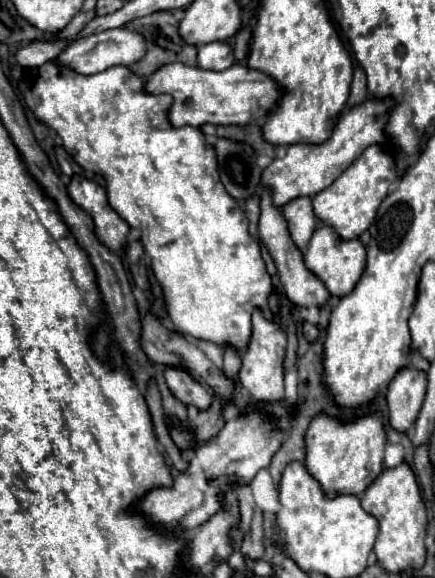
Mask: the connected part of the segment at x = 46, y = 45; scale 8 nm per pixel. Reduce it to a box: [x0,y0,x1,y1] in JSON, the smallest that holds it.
[17,42,69,68]

